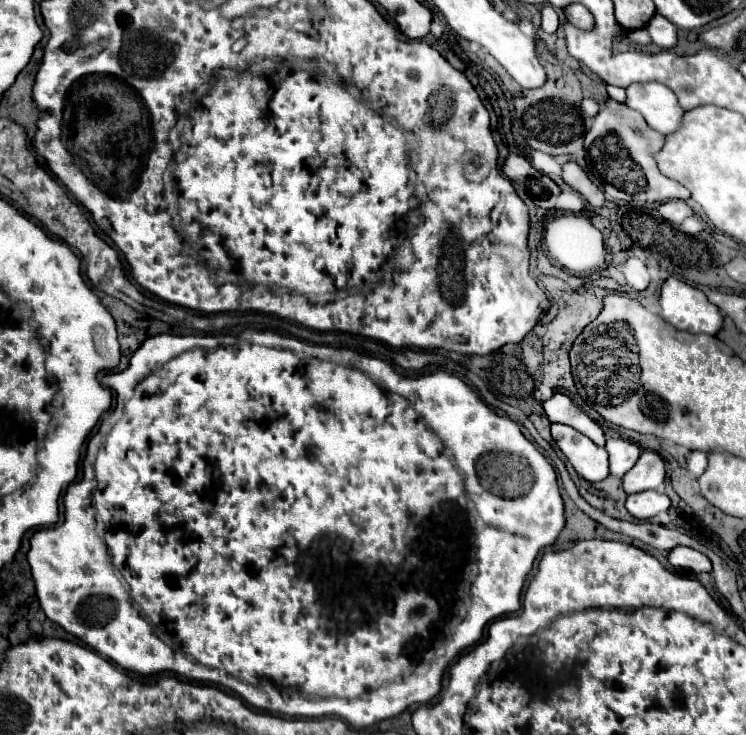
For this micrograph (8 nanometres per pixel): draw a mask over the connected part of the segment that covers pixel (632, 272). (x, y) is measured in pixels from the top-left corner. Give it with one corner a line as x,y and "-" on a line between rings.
630,260
626,266
626,282
634,290
646,290
650,284
650,274
640,260

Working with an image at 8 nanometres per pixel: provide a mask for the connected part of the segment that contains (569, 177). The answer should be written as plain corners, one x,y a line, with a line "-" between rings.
566,162
562,166
562,178
570,188
580,192
594,208
600,208
604,204
604,192
586,176
586,172
576,162

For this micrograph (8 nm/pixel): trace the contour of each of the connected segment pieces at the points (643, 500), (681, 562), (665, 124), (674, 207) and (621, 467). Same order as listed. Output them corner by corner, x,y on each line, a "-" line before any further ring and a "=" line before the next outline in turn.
654,490
630,494
626,498
626,510
638,520
648,520
660,512
666,512
668,508
670,508
670,498
=
674,548
668,556
670,564
678,570
678,572
688,572
688,574
700,574
700,572
710,572
712,564
710,560
700,554
698,550
690,550
690,548
=
636,82
626,88
626,106
640,112
650,128
660,134
674,132
684,110
678,106
674,92
658,82
=
670,200
670,202
664,202
658,210
658,216
672,222
672,224
680,224
684,218
692,216
692,210
686,206
684,200
=
622,438
606,440
606,450
610,456
610,474
620,476
620,478
636,464
636,460
642,454
638,444
622,440

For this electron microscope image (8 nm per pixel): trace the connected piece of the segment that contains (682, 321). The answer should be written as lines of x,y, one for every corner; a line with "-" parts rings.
668,278
660,292
660,316
678,330
716,336
722,330
720,310
708,302
706,294
678,278

